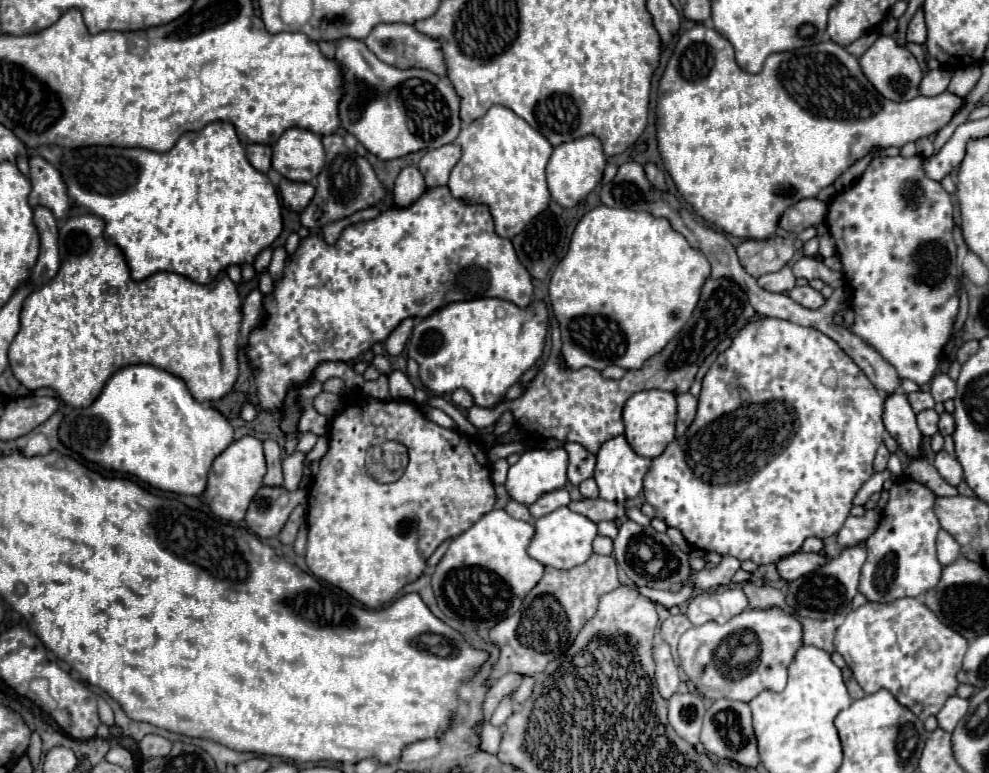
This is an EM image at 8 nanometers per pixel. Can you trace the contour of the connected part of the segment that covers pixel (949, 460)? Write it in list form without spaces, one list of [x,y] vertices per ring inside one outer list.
[[[940,451],[936,453],[936,459],[934,459],[934,467],[938,469],[938,473],[950,483],[950,485],[958,485],[964,477],[964,471],[962,471],[962,465],[958,463],[958,459],[946,451]]]

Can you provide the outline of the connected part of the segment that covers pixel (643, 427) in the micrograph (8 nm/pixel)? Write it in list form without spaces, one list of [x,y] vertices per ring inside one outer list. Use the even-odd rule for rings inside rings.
[[[650,389],[650,391],[640,391],[634,393],[626,405],[624,405],[624,413],[622,413],[622,421],[626,427],[624,437],[628,439],[630,447],[648,459],[654,459],[658,455],[664,453],[664,449],[668,447],[668,443],[674,441],[674,423],[676,423],[676,397],[668,391],[660,391],[660,389]]]

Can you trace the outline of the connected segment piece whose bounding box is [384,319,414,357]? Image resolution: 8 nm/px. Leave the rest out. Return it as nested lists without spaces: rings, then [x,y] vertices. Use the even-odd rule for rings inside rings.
[[[406,319],[406,321],[402,321],[402,323],[390,333],[390,337],[384,341],[384,347],[386,347],[388,355],[394,357],[394,355],[400,355],[400,353],[402,353],[404,345],[406,345],[410,333],[412,333],[412,327],[414,327],[414,319]]]

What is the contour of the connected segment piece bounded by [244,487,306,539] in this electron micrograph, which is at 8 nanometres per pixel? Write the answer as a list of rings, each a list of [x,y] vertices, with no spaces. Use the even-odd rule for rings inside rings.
[[[260,487],[244,519],[258,537],[276,537],[288,521],[292,509],[300,503],[300,499],[306,499],[304,495],[304,491],[290,493],[284,487]],[[278,499],[288,499],[288,503],[280,505]]]

